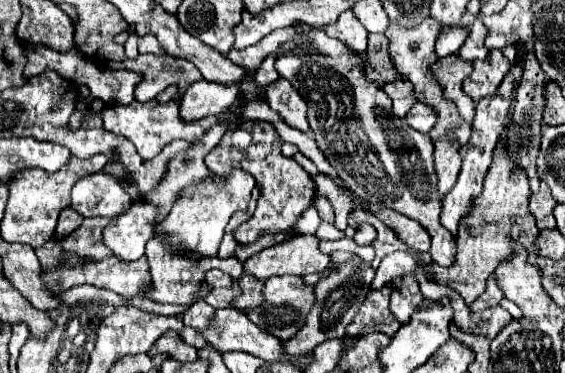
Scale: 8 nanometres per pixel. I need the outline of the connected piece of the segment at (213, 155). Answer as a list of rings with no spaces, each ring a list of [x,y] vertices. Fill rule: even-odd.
[[[249,122],[253,132],[253,144],[247,150],[235,150],[231,144],[231,134],[225,134],[215,150],[211,150],[205,156],[205,164],[211,172],[219,175],[229,174],[232,169],[241,168],[249,172],[261,188],[259,204],[255,218],[245,223],[253,223],[253,228],[242,224],[234,231],[235,239],[240,244],[249,244],[257,240],[263,234],[277,234],[277,232],[289,232],[297,218],[303,214],[303,210],[313,202],[315,198],[315,184],[311,176],[293,160],[285,158],[281,154],[281,136],[277,134],[275,126],[269,122]]]

